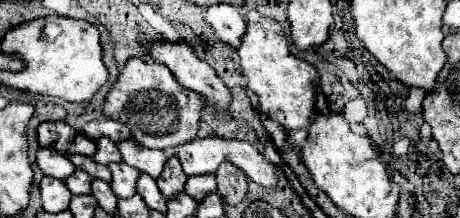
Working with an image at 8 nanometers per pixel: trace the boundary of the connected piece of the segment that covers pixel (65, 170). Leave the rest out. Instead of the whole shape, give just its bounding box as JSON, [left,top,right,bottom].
[36,148,76,180]

